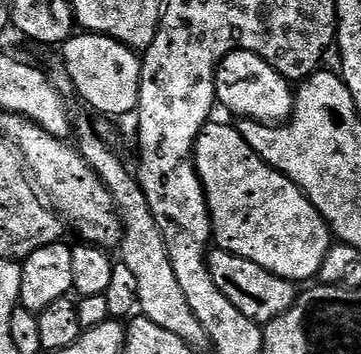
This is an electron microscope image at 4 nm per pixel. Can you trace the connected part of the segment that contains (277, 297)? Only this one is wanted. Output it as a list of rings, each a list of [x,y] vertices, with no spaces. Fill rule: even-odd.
[[[213,247],[209,250],[208,263],[211,279],[215,279],[215,287],[219,287],[225,298],[256,325],[268,325],[297,303],[299,289],[294,282],[267,271],[267,267],[259,267],[259,263],[251,263],[251,259],[243,259],[239,255],[228,253],[226,249]]]

